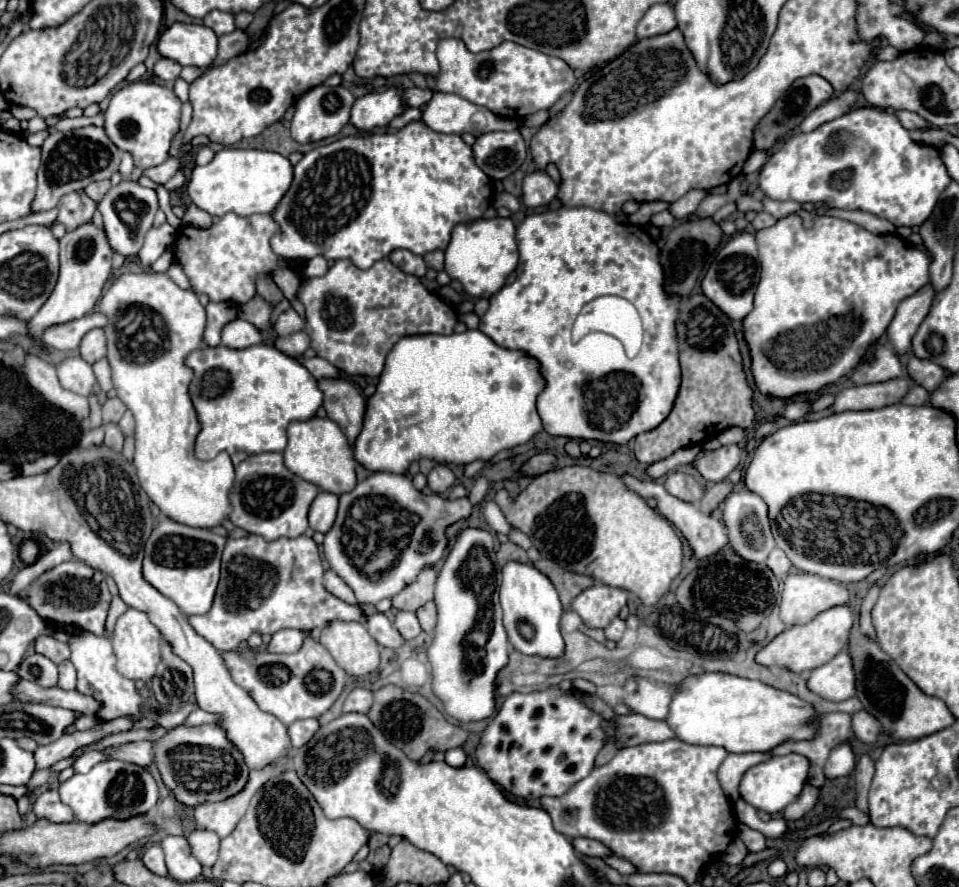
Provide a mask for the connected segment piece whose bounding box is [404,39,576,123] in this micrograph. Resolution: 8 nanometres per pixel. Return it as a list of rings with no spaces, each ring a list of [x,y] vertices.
[[[440,39],[436,57],[440,63],[436,89],[410,87],[404,93],[408,107],[422,107],[432,99],[434,93],[454,93],[470,103],[486,107],[494,115],[520,123],[524,117],[540,109],[550,109],[566,91],[576,85],[574,71],[568,67],[568,63],[518,43],[500,43],[492,51],[470,53],[462,39]]]

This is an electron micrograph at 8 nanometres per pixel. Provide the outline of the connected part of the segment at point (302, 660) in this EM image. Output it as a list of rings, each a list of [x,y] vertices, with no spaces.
[[[312,637],[296,653],[270,653],[262,651],[222,651],[224,665],[228,667],[234,683],[244,687],[262,711],[276,715],[284,725],[296,719],[310,719],[324,715],[344,689],[346,673],[336,665],[332,655]]]

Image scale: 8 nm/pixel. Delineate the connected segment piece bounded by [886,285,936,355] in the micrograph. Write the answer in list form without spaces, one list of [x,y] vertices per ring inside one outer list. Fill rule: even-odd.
[[[926,285],[918,293],[910,295],[908,299],[904,299],[898,305],[898,311],[896,311],[892,323],[888,325],[888,331],[886,331],[896,355],[904,355],[910,351],[912,337],[918,331],[924,317],[928,315],[934,295],[936,295],[934,289],[930,285]]]

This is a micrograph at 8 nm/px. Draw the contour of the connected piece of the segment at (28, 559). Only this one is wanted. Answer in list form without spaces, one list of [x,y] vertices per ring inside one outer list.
[[[26,539],[22,545],[20,545],[20,559],[26,563],[26,565],[32,565],[36,559],[40,557],[40,545],[36,539]]]

